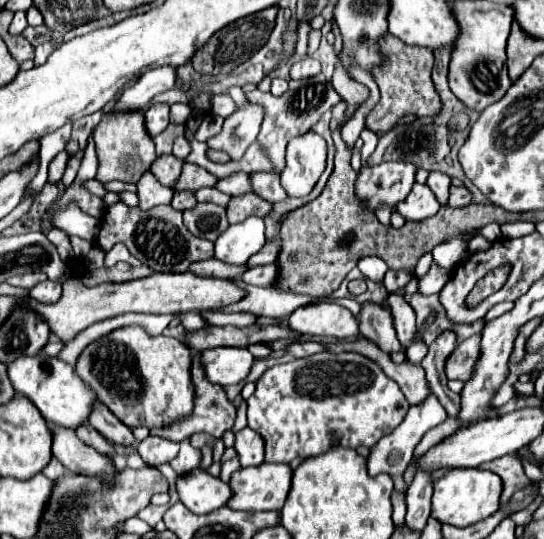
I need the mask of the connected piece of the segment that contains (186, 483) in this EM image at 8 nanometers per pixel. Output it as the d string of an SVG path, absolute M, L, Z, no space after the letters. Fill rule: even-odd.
M192 471L190 475L182 475L176 487L180 501L198 515L224 507L234 495L228 483L208 475L206 471Z

